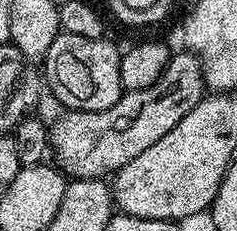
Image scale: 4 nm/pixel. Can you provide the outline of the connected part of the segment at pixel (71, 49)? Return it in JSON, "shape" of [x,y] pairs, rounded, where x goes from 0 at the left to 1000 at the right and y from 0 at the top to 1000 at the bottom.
{"shape":[[[262,134],[228,186],[211,186],[211,221],[186,242],[177,333],[198,381],[207,368],[224,411],[270,450],[274,476],[342,489],[447,481],[515,416],[506,234],[511,216],[485,212],[439,160],[346,169],[346,152]]]}

